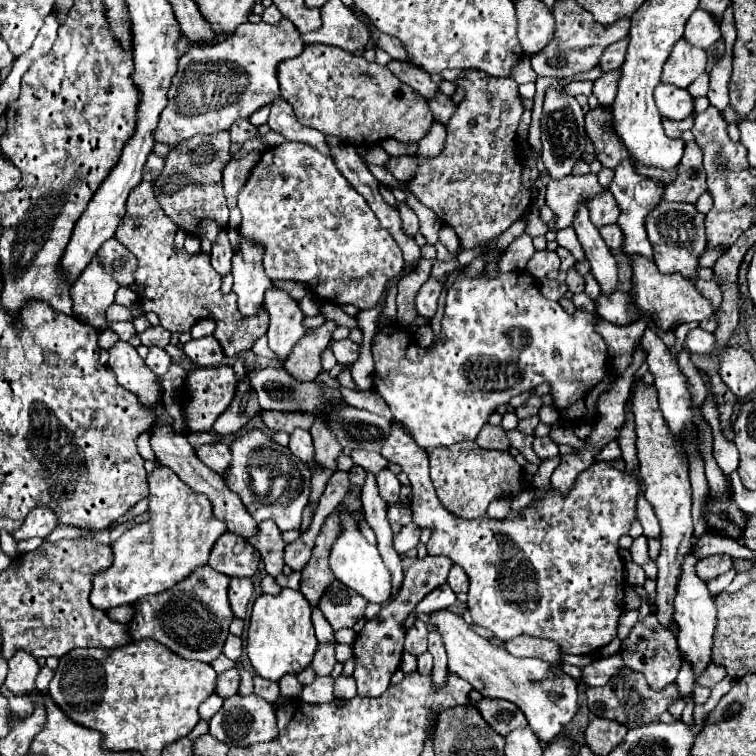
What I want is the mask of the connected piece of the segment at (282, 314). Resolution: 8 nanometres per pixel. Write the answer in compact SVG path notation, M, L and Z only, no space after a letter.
M275 286L265 294L265 310L271 316L271 326L267 332L269 348L281 358L287 358L291 348L305 334L303 312L299 310L299 304L289 296L289 292Z

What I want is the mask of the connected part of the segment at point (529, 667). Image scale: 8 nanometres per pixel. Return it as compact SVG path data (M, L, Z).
M449 608L435 610L429 624L443 638L449 656L449 672L467 680L473 690L481 692L485 698L505 698L517 704L541 742L551 742L577 714L577 682L567 676L561 666L551 666L539 658L511 656L505 648L475 634L473 628Z

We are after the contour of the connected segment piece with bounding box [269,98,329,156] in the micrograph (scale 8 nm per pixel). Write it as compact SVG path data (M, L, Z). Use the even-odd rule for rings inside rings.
M283 98L273 100L271 114L269 114L269 126L271 126L271 130L283 134L287 140L309 142L313 148L317 148L319 152L329 156L329 146L325 144L323 134L299 124L297 118L293 116L293 108L289 108L289 104Z

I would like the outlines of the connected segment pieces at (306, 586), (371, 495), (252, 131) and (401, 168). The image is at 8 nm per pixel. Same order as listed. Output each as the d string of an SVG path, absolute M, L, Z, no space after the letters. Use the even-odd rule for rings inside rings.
M331 514L325 520L325 524L323 524L319 536L317 536L311 560L307 562L307 566L301 572L303 576L301 576L301 588L299 590L307 598L307 602L311 606L319 606L319 600L321 600L323 592L335 580L335 576L333 576L327 560L329 560L329 552L331 552L333 540L337 540L339 534L341 534L339 518L335 514Z
M367 474L365 486L361 488L361 502L363 502L365 520L377 536L379 554L391 572L391 584L393 584L391 598L395 598L403 584L403 566L401 566L401 556L393 550L393 532L391 532L389 520L387 520L387 504L379 496L373 474Z
M237 120L229 132L231 132L231 142L237 142L237 144L243 144L245 140L257 136L257 128L253 128L249 120Z
M395 156L385 164L385 168L399 182L409 182L417 172L417 156Z

